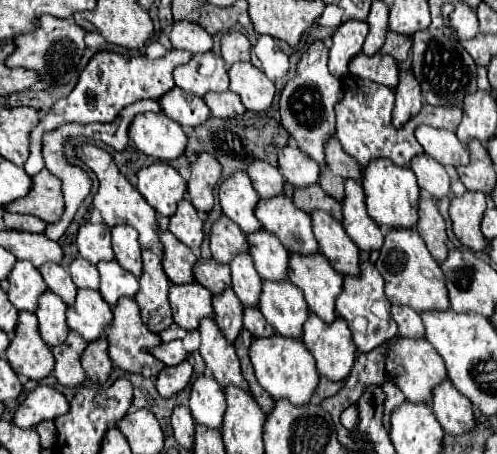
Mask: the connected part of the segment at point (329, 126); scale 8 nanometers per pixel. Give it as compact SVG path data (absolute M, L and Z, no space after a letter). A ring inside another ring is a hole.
M314 40L312 46L302 54L294 78L290 78L280 94L280 116L284 128L294 136L300 150L312 156L324 166L324 142L336 132L334 128L334 104L340 102L342 84L328 72L328 48L322 40Z

